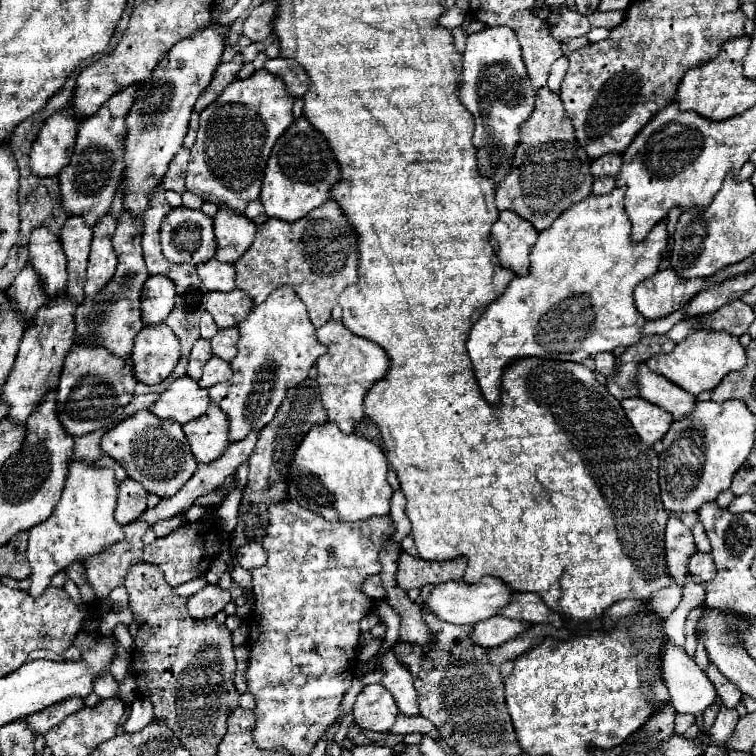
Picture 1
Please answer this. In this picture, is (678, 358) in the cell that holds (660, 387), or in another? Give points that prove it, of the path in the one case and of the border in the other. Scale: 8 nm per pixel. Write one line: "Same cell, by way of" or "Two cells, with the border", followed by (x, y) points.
Two cells, with the border (646, 361), (648, 368), (652, 372), (661, 374), (676, 386), (679, 386), (679, 389), (684, 389), (687, 393), (697, 396)

